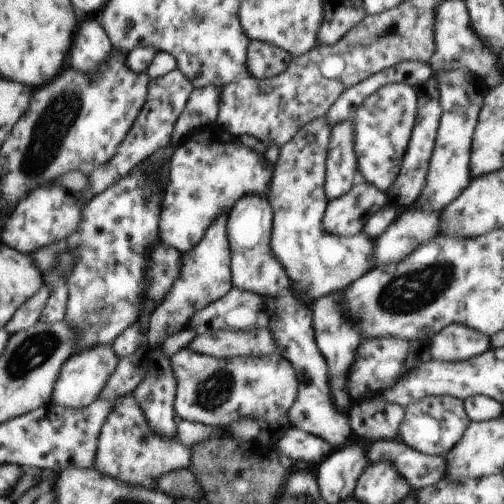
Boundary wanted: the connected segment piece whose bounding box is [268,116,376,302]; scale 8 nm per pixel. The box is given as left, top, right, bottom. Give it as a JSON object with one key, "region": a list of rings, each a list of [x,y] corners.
{"region":[[[320,116],[304,124],[288,144],[280,150],[280,160],[276,162],[268,200],[274,210],[272,231],[272,252],[274,258],[288,272],[292,288],[316,302],[320,296],[343,290],[352,282],[370,272],[372,250],[376,238],[364,236],[362,231],[354,236],[342,237],[328,234],[322,226],[328,198],[324,196],[326,159],[332,127],[326,116]]]}

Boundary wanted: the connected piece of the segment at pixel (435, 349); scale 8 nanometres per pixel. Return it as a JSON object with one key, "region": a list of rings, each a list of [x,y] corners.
{"region":[[[448,324],[429,343],[430,356],[442,362],[462,362],[492,348],[492,338],[464,324]]]}

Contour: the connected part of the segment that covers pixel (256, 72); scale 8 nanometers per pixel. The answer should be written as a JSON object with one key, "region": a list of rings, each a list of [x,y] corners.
{"region":[[[251,40],[248,44],[247,72],[260,80],[278,76],[288,68],[291,57],[284,49],[267,42]]]}

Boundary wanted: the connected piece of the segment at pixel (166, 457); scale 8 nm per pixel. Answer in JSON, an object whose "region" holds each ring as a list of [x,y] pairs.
{"region":[[[131,393],[114,401],[112,412],[101,421],[100,431],[94,468],[100,474],[112,476],[130,487],[157,488],[158,478],[172,470],[187,468],[189,460],[192,460],[191,447],[182,444],[178,438],[164,440],[164,436],[152,432],[140,404],[134,400]]]}

